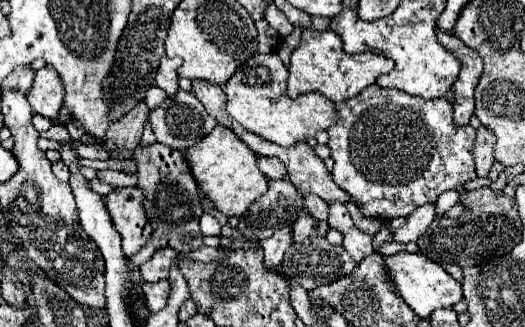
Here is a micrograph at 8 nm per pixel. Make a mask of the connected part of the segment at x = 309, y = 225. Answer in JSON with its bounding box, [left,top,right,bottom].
[292,215,328,241]

